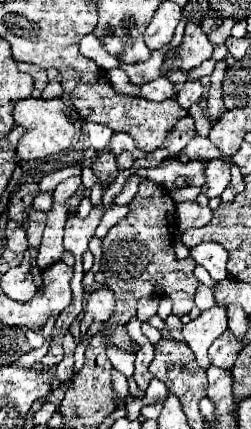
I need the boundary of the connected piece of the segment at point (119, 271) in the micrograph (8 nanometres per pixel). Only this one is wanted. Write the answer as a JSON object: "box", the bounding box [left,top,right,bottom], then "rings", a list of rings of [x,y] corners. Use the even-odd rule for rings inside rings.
{"box":[100,178,197,324],"rings":[[[143,178],[138,194],[129,204],[130,212],[110,228],[110,232],[102,238],[102,262],[100,270],[106,278],[106,286],[116,296],[116,310],[112,314],[112,322],[126,324],[132,316],[136,316],[136,302],[146,294],[168,295],[174,300],[174,314],[184,316],[194,306],[196,294],[196,276],[194,268],[197,263],[192,258],[176,260],[172,250],[170,230],[176,220],[176,206],[172,198],[154,182]]]}

